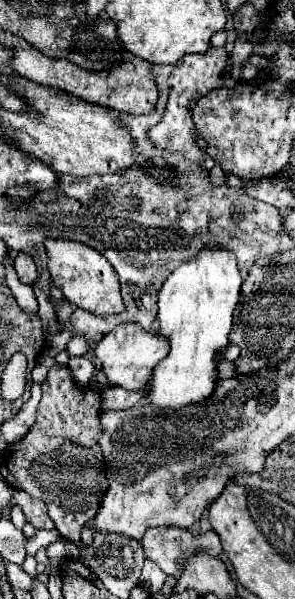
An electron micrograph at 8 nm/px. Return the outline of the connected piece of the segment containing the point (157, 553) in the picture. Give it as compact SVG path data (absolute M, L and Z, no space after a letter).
M176 526L148 528L142 538L142 546L146 558L154 560L168 576L176 576L176 578L180 578L182 564L194 550L202 550L216 558L222 554L222 544L220 538L214 534L214 530L208 530L198 538L194 538L190 530Z

